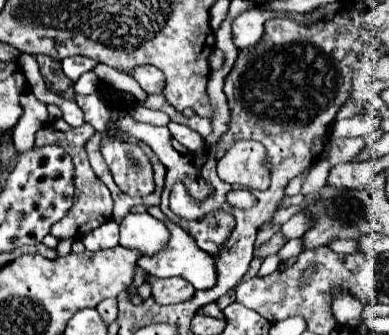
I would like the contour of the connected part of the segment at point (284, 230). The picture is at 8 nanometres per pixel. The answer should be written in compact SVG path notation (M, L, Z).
M295 214L281 226L281 234L285 240L293 240L303 236L303 230L307 230L307 214Z

